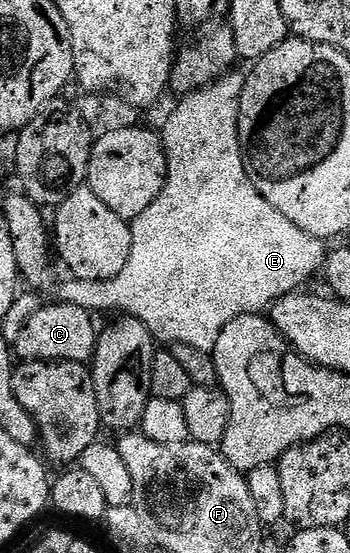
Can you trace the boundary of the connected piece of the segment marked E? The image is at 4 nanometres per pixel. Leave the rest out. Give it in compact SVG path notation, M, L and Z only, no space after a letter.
M228 73L220 80L214 81L209 87L186 95L182 99L185 101L166 118L165 129L160 129L159 135L161 141L165 143L165 157L169 163L167 178L159 198L155 198L155 202L151 202L151 206L147 206L147 210L143 210L143 214L139 214L131 221L133 241L131 242L131 258L127 262L127 266L123 266L123 270L119 270L119 274L115 274L115 278L110 280L69 278L69 281L61 288L60 299L64 303L79 306L94 314L117 312L116 314L133 317L145 324L149 328L150 334L158 341L166 340L166 345L186 343L187 346L194 347L195 350L209 354L217 347L219 334L223 334L225 327L235 318L256 316L272 309L273 305L283 297L304 289L305 283L316 272L318 275L324 269L327 259L326 241L319 240L317 237L299 230L299 226L295 226L295 222L283 218L283 214L279 214L279 210L275 210L275 206L271 206L271 202L267 202L267 198L263 198L259 194L259 190L255 190L255 186L249 180L249 175L245 172L245 156L241 152L241 91L245 86L245 76L242 73L235 73Z

